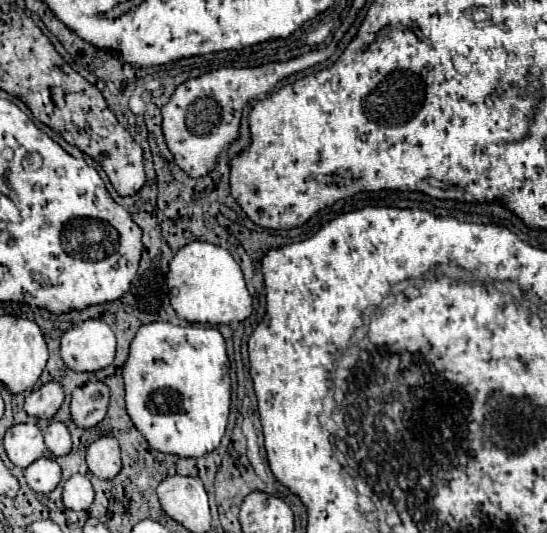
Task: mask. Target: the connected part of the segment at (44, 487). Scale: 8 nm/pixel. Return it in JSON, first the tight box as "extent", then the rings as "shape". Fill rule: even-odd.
{"extent":[25,458,61,494],"shape":[[[39,458],[31,466],[27,466],[25,480],[33,492],[49,494],[61,482],[61,468],[51,458]]]}

